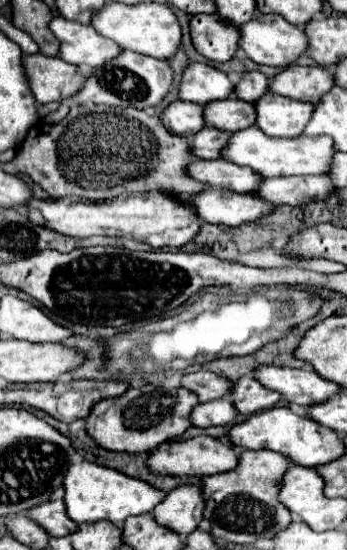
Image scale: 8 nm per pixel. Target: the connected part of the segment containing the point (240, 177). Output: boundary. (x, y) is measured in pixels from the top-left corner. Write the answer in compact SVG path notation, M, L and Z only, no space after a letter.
M193 161L189 165L189 175L195 177L201 183L207 183L211 187L227 187L239 193L255 193L257 185L261 185L259 173L253 173L253 169L245 169L241 165L233 165L231 161Z

